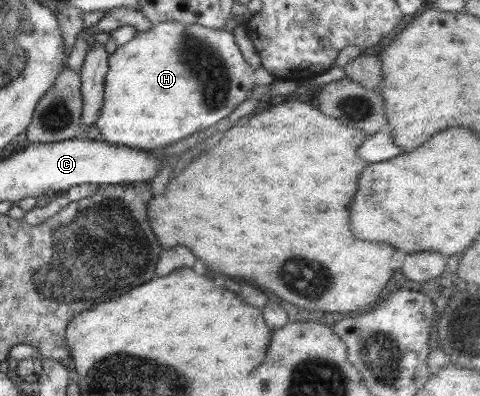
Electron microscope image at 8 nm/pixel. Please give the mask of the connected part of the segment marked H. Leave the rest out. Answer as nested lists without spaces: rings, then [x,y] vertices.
[[[178,20],[155,22],[154,25],[150,25],[147,30],[136,32],[131,40],[118,46],[114,52],[109,55],[107,67],[102,107],[100,107],[97,118],[93,121],[93,134],[110,145],[124,146],[144,152],[159,151],[166,145],[174,144],[179,139],[184,139],[193,133],[199,132],[204,135],[208,132],[213,132],[213,130],[217,130],[220,126],[225,124],[228,114],[242,103],[242,101],[250,97],[250,91],[252,91],[254,87],[270,85],[274,80],[270,74],[264,72],[262,67],[254,70],[250,68],[248,63],[242,58],[242,54],[240,54],[238,46],[236,46],[231,32],[227,32],[222,28],[210,29],[198,24],[183,24]]]

